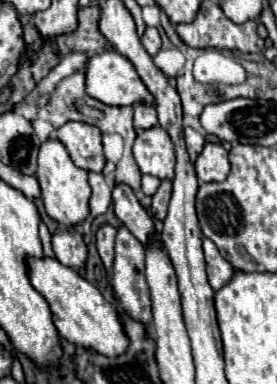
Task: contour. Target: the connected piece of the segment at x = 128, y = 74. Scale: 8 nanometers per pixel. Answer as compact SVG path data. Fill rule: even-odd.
M104 50L104 52L88 58L88 62L86 62L86 84L84 86L92 98L96 98L104 104L110 104L110 106L130 106L136 102L154 104L152 94L148 92L144 82L140 80L132 62L116 50Z

